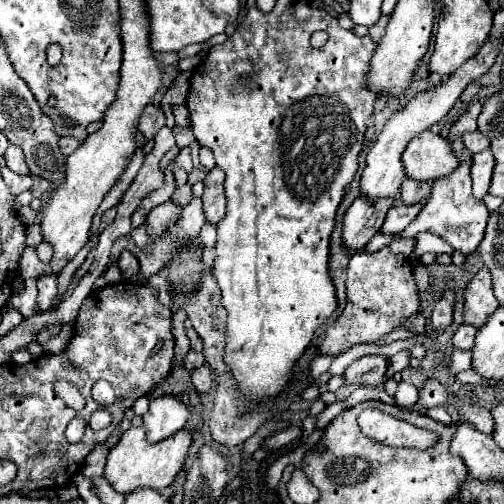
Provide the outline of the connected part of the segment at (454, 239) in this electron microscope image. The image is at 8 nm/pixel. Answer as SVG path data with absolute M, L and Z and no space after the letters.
M464 152L464 162L446 178L436 180L432 194L428 198L428 202L424 204L422 212L416 216L416 220L402 230L402 238L414 238L420 232L432 232L438 234L440 238L444 238L454 250L462 252L464 256L470 256L476 252L476 248L480 246L482 238L484 238L484 228L488 222L488 210L482 204L482 200L474 200L472 192L470 192L472 180L470 180L470 152Z

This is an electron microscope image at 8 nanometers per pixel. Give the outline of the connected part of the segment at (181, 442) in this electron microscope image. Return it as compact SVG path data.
M130 428L122 434L120 442L110 450L108 462L104 466L104 478L110 482L110 486L126 496L138 488L150 488L150 490L162 490L172 484L176 474L182 470L186 452L190 448L190 434L186 430L178 430L174 436L158 442L148 444L144 436L144 428Z

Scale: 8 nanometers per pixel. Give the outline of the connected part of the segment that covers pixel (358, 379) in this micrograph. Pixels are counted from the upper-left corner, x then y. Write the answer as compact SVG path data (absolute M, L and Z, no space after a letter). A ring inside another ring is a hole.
M362 356L358 360L354 360L346 372L344 372L344 380L346 384L358 384L358 386L368 386L368 388L376 388L384 382L386 376L386 358L382 356Z

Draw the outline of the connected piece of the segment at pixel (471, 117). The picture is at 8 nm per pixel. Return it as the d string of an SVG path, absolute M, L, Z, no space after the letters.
M476 102L476 104L472 104L458 120L456 120L456 124L450 128L450 140L456 140L458 136L462 136L462 134L466 134L466 132L474 132L476 130L476 118L478 118L478 114L480 114L480 108L482 108L482 104L480 102Z

